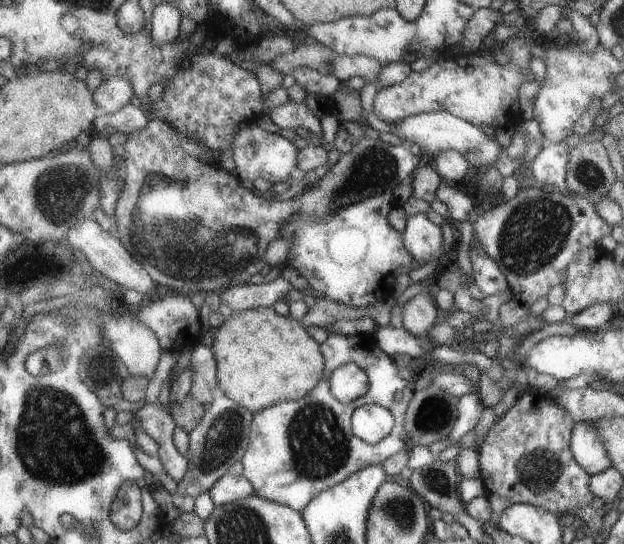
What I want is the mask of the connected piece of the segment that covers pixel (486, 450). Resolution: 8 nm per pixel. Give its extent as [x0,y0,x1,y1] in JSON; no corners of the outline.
[477,389,593,528]

